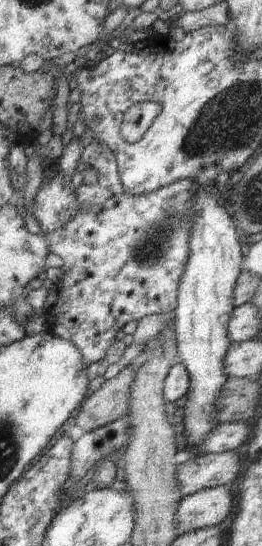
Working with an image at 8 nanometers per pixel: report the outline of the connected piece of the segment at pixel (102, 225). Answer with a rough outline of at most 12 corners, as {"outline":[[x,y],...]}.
{"outline":[[97,183],[46,232],[62,259],[51,332],[85,365],[129,321],[175,312],[199,183],[125,191]]}

